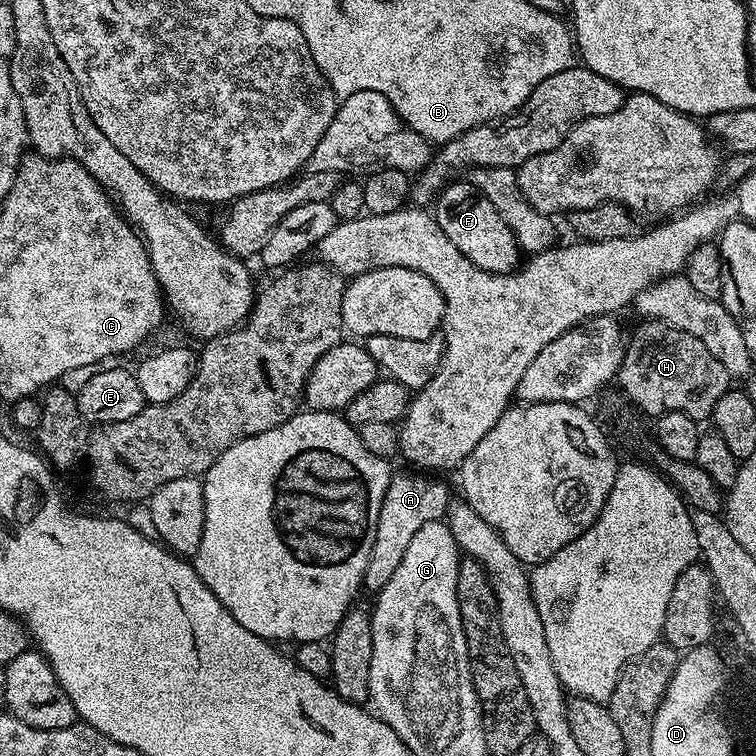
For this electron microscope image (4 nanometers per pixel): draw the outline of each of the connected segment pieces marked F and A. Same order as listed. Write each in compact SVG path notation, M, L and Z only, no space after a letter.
M460 178L456 182L447 183L435 199L434 215L438 226L442 226L442 234L446 234L446 238L450 238L450 242L454 242L474 266L487 272L515 272L522 263L522 249L510 226L502 222L502 214L498 214L494 202L490 202L490 198L483 196L467 179Z
M408 470L412 472L399 472L397 471L395 475L393 475L392 480L386 486L386 494L382 498L382 510L378 510L378 530L374 534L374 546L370 550L370 562L366 562L366 574L364 575L364 583L363 587L365 589L368 588L370 590L369 593L375 594L380 591L382 586L386 586L386 582L390 582L390 577L394 575L394 570L398 570L398 566L402 562L402 557L406 555L406 549L410 546L410 541L414 538L414 533L420 529L421 526L426 526L426 522L434 522L435 520L444 520L448 514L448 506L450 503L450 497L448 497L448 488L443 484L440 480L435 480L435 475L432 474L421 474L416 470Z

